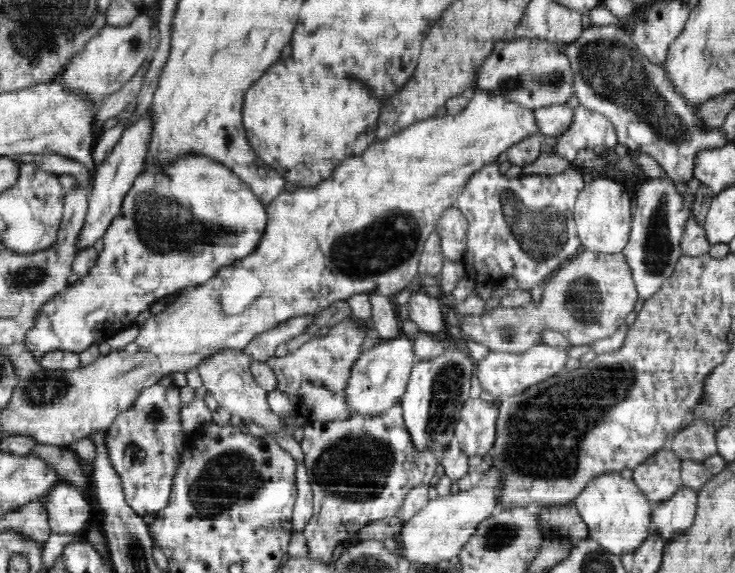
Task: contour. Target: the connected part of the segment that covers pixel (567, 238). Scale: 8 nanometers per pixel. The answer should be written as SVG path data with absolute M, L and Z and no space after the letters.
M497 162L484 166L481 170L478 170L478 172L476 172L476 174L468 180L466 187L462 190L460 196L458 196L456 203L458 210L466 216L466 221L468 222L468 231L466 234L467 246L462 260L463 276L472 278L472 280L477 282L485 282L484 280L487 281L490 280L490 278L493 278L493 280L497 282L502 282L504 279L512 278L513 276L514 280L516 280L516 284L518 285L518 289L522 289L524 291L531 291L534 286L541 286L548 276L556 271L561 264L564 264L566 260L573 258L577 254L578 248L580 248L581 240L579 239L577 227L575 225L575 221L573 220L572 208L577 196L585 188L583 175L584 174L580 172L579 167L574 166L570 171L563 172L562 175L551 175L548 177L547 175L521 174L517 178L508 179L500 173Z

